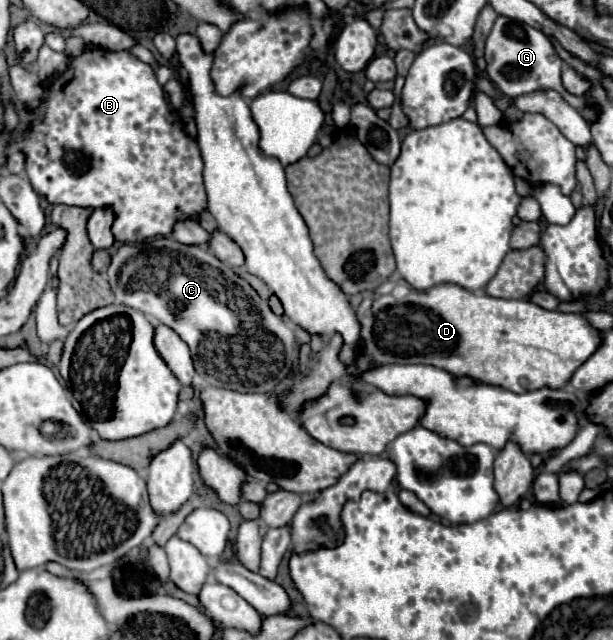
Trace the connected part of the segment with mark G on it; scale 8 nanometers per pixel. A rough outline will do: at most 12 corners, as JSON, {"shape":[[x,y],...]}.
{"shape":[[498,17],[486,71],[506,97],[548,87],[574,107],[562,59],[538,29]]}

